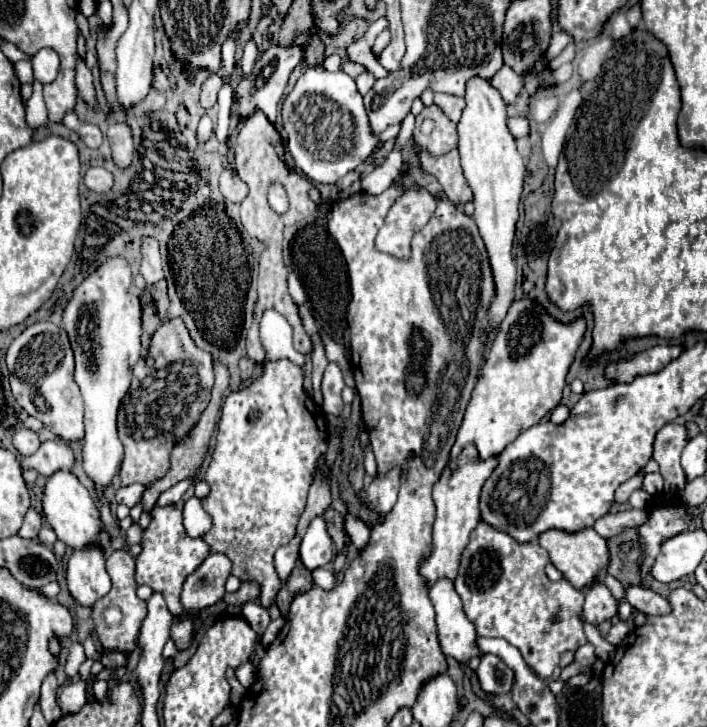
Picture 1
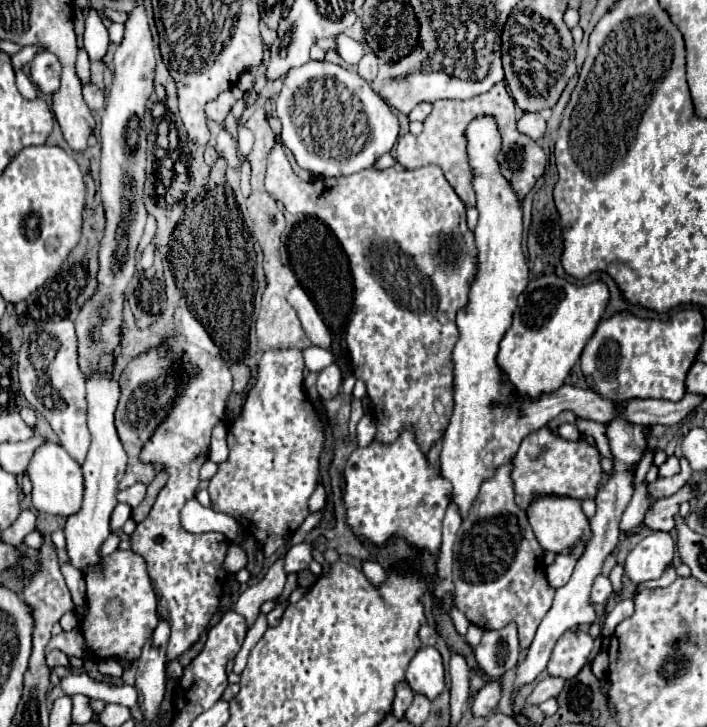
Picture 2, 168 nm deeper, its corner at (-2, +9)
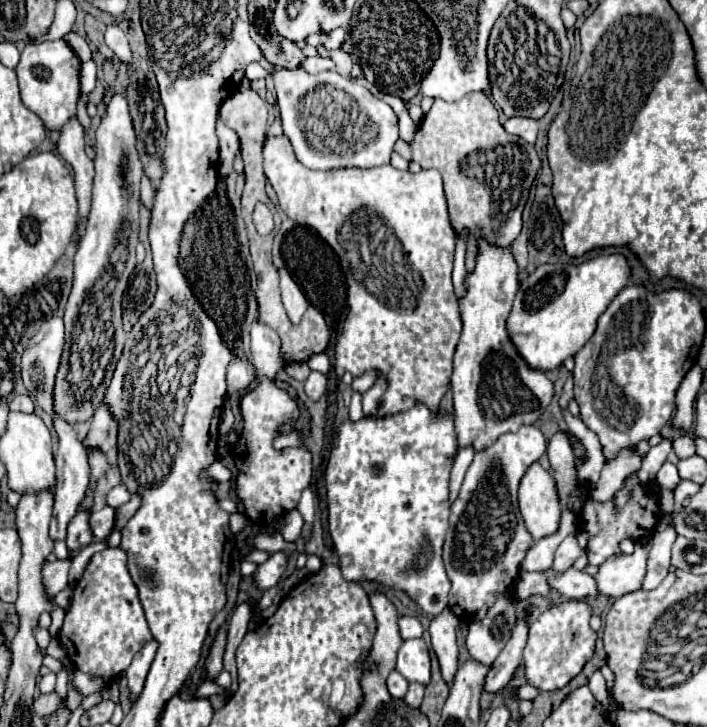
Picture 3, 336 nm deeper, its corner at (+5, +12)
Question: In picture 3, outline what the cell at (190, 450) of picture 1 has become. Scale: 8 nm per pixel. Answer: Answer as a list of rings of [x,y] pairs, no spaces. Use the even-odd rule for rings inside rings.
[[[133,494],[127,504],[123,504],[121,508],[115,510],[115,528],[117,528],[117,530],[121,530],[121,528],[129,522],[129,518],[137,512],[139,504],[141,504],[141,498],[139,498],[137,494]]]

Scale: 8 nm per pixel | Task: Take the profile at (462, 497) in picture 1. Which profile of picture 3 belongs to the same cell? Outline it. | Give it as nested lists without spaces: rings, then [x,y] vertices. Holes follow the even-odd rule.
[[[479,240],[477,266],[467,276],[467,296],[459,300],[463,332],[455,350],[451,376],[459,448],[473,444],[475,450],[483,450],[501,434],[515,432],[523,424],[533,424],[553,398],[553,382],[541,370],[525,364],[505,328],[517,288],[517,264],[511,250]]]

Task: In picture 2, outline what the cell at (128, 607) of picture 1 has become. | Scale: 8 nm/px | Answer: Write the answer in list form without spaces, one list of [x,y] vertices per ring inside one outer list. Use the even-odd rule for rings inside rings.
[[[118,549],[112,555],[104,557],[102,577],[88,583],[88,601],[92,603],[92,607],[88,607],[88,613],[84,615],[84,621],[82,621],[82,635],[88,643],[88,647],[100,659],[104,659],[104,657],[112,657],[112,659],[120,659],[120,661],[138,659],[144,643],[152,637],[152,631],[158,625],[158,611],[156,611],[158,601],[156,601],[156,593],[150,585],[144,559],[140,555],[136,555],[132,549],[128,549],[128,551]]]

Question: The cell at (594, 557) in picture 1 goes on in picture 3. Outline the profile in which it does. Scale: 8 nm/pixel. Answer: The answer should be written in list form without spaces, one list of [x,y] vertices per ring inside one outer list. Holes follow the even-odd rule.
[[[533,462],[519,484],[519,510],[529,534],[539,540],[557,532],[561,520],[561,504],[553,476]]]

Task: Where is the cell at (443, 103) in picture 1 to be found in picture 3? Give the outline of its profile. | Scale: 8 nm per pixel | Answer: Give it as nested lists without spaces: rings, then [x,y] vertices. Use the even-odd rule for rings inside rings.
[[[469,92],[459,102],[435,100],[417,128],[415,142],[405,144],[399,140],[395,152],[407,160],[419,162],[425,170],[435,168],[441,172],[453,230],[457,236],[467,230],[467,272],[473,272],[477,260],[477,232],[481,232],[489,244],[501,244],[501,248],[509,248],[515,242],[521,232],[521,214],[535,174],[541,168],[541,160],[531,144],[503,130],[497,108],[483,92]]]

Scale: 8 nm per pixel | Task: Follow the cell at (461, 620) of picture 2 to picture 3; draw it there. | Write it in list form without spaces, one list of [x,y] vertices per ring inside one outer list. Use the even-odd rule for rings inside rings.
[[[415,404],[397,416],[365,416],[357,422],[345,420],[339,426],[337,446],[331,450],[325,488],[329,534],[339,556],[339,568],[349,582],[379,582],[405,592],[425,614],[437,616],[447,606],[451,580],[447,578],[441,550],[449,528],[449,472],[457,454],[453,414],[441,416],[425,404]]]

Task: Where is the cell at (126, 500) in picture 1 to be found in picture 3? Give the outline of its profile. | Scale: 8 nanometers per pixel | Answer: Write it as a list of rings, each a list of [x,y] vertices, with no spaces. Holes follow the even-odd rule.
[[[119,484],[117,488],[113,488],[113,490],[107,494],[107,506],[111,506],[111,508],[119,508],[121,504],[129,502],[129,498],[131,498],[131,494],[127,492],[127,488],[125,488],[123,484]]]

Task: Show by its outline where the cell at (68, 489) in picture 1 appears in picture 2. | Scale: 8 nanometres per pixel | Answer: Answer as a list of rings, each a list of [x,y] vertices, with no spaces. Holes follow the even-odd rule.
[[[44,443],[36,449],[30,465],[28,475],[32,479],[32,503],[40,513],[48,515],[62,515],[72,517],[80,511],[82,493],[84,493],[84,477],[80,465],[56,443]]]

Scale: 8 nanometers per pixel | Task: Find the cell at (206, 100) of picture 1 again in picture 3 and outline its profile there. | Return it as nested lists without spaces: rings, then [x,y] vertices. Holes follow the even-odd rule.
[[[217,120],[217,138],[221,146],[221,166],[219,172],[223,178],[227,178],[233,172],[233,160],[239,152],[239,138],[231,128],[225,128],[221,120]]]

